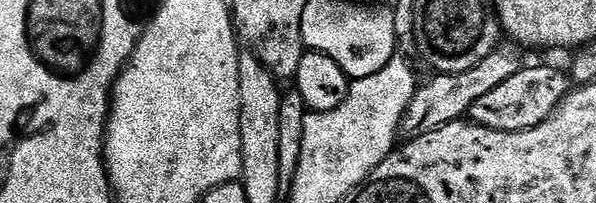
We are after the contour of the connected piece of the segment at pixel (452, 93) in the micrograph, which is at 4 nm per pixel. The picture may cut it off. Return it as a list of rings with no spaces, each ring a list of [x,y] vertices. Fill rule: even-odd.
[[[501,42],[489,56],[478,62],[478,66],[470,70],[462,70],[458,74],[433,75],[433,80],[428,80],[425,84],[423,81],[417,87],[412,104],[404,112],[404,121],[400,124],[398,133],[399,139],[407,142],[422,134],[430,134],[430,130],[438,130],[450,122],[467,117],[470,106],[474,106],[474,102],[482,98],[482,94],[490,94],[490,90],[502,86],[506,78],[514,78],[514,74],[518,74],[526,67],[523,54],[525,55],[517,45]]]

